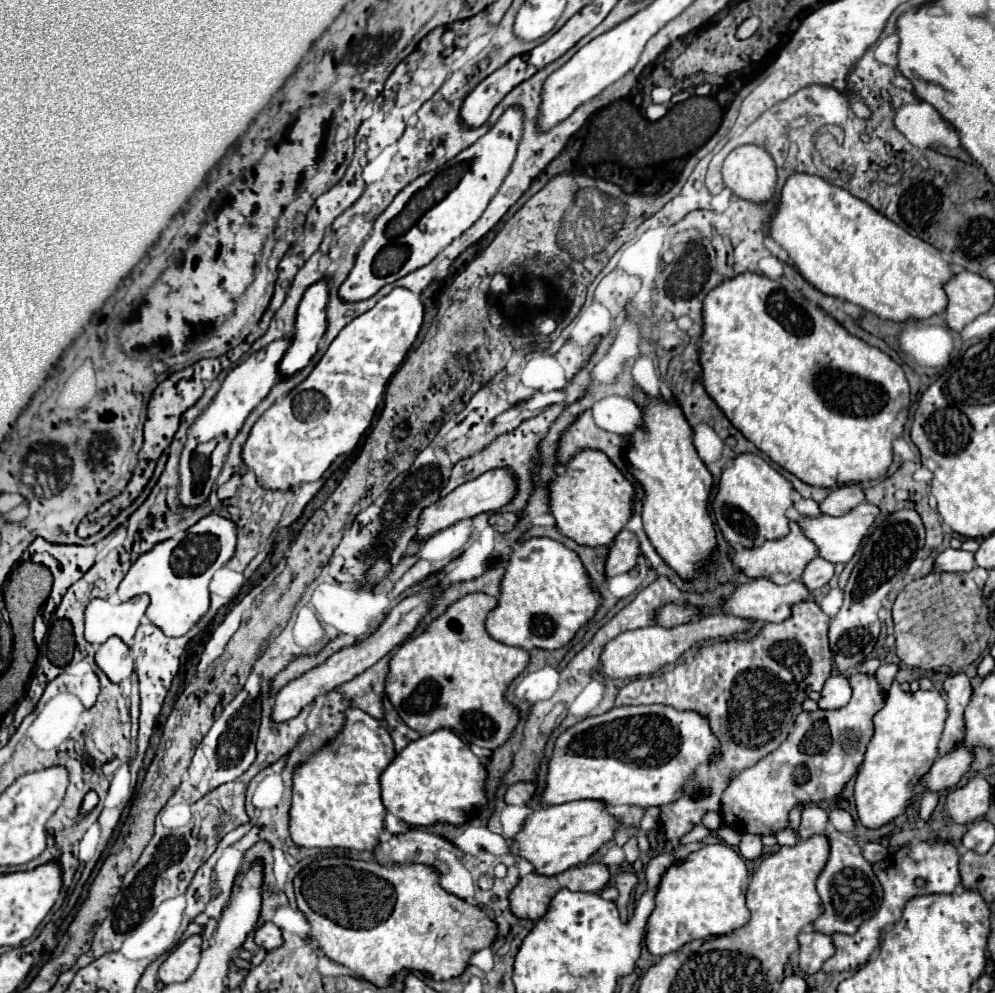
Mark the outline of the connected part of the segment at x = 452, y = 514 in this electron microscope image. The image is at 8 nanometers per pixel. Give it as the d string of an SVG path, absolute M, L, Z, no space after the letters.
M498 468L498 470L490 470L474 480L464 482L462 486L458 486L454 492L450 492L448 496L440 498L436 504L428 506L422 510L418 526L416 526L416 534L414 540L416 542L424 542L430 536L446 530L448 526L464 520L464 518L474 518L482 512L496 512L500 510L504 504L508 504L512 500L512 496L516 494L516 484L512 480L512 474L508 472L508 468Z

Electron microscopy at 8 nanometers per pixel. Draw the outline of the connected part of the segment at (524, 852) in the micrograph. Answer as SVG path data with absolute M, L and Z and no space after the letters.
M576 800L572 804L558 804L532 812L514 840L518 842L520 858L528 860L536 874L556 876L586 862L602 844L612 840L616 826L616 818L610 816L606 806L598 800Z

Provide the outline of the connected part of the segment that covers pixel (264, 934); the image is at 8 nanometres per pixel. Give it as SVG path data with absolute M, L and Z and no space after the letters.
M266 922L264 926L260 926L254 934L254 942L260 946L260 948L266 948L266 950L274 950L282 944L282 932L276 924L272 922Z

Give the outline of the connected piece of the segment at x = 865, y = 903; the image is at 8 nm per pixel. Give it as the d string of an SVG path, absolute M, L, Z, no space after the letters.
M838 830L830 832L830 860L826 862L824 870L820 872L820 876L816 880L816 888L822 898L824 914L814 922L814 928L822 934L856 932L864 918L874 916L874 912L880 904L880 894L882 894L882 884L878 882L876 874L872 872L870 862L864 860L856 840L852 836L848 836L846 832L838 832Z

